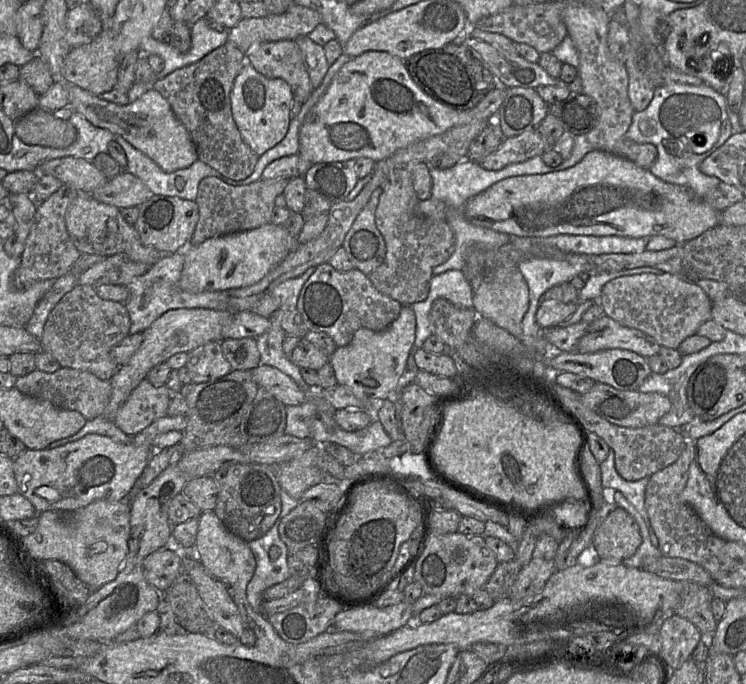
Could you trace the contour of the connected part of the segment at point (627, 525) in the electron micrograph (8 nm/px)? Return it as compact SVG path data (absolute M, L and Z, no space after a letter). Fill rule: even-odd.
M614 508L598 527L593 546L602 561L623 562L642 543L639 526L623 508Z

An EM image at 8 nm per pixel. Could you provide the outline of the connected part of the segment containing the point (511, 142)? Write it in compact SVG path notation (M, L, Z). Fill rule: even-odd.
M537 131L524 132L518 136L505 138L494 152L486 156L480 165L487 170L497 171L510 164L524 162L542 155L552 148Z

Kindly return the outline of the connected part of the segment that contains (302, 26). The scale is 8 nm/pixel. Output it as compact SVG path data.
M293 4L283 14L263 18L242 18L229 29L227 42L247 54L260 43L295 40L306 36L321 23L321 17L316 11Z

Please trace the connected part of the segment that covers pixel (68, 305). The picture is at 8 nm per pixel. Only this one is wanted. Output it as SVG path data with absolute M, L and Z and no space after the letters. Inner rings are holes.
M77 285L66 293L51 310L41 338L42 351L55 359L60 367L87 371L101 380L110 380L119 365L112 357L113 348L129 335L130 318L121 302L101 299L90 285Z

